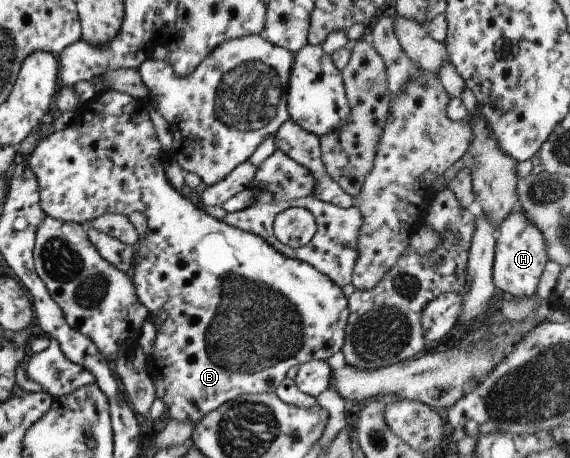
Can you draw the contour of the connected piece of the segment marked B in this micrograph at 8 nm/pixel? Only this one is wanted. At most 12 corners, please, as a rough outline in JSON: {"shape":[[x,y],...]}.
{"shape":[[100,91],[26,160],[46,216],[146,215],[129,273],[176,422],[346,339],[343,288],[170,185]]}

